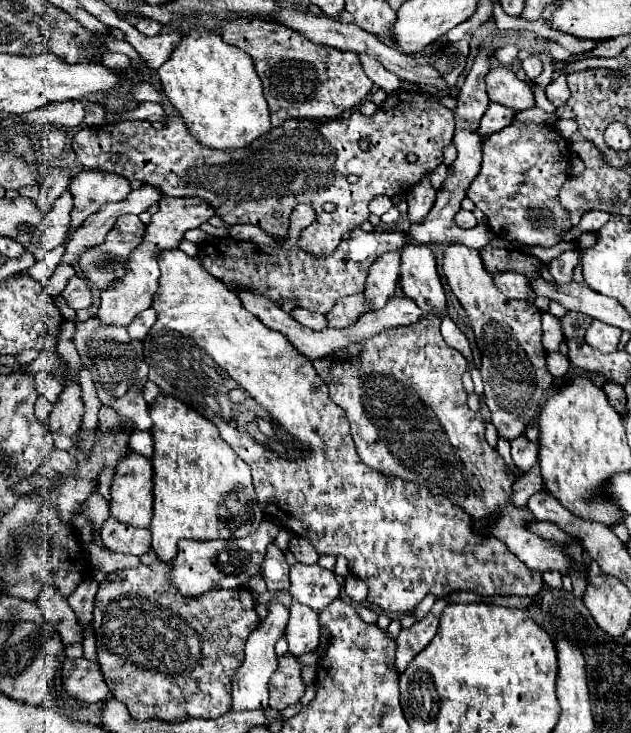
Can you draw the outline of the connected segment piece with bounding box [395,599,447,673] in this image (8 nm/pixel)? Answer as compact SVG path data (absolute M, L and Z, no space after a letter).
M437 599L433 609L427 613L427 617L423 621L413 623L409 629L403 629L397 637L397 649L395 649L395 671L403 673L405 667L411 663L411 659L423 651L425 645L429 645L429 641L433 639L433 635L437 633L437 625L439 625L439 615L441 611L447 607L445 599Z

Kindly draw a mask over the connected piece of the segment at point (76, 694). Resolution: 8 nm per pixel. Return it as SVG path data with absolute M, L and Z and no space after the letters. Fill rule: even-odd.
M65 659L61 667L61 683L67 695L79 703L101 703L109 695L109 687L97 663L81 659Z

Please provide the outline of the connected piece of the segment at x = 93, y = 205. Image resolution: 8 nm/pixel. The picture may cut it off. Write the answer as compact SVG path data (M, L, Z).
M83 169L71 179L69 187L75 209L71 211L71 229L79 227L91 213L99 211L105 203L117 203L129 195L131 185L121 175L113 175L99 169Z

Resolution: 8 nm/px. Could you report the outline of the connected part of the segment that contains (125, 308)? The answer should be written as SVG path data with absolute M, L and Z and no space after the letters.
M163 197L159 203L159 211L151 217L149 225L145 225L143 243L139 247L135 247L131 251L129 259L123 263L125 275L101 291L101 297L99 297L101 303L99 303L99 313L97 313L101 317L101 321L129 325L137 313L147 309L151 305L153 293L159 287L159 283L157 283L159 281L159 263L157 263L159 253L163 253L167 249L175 249L183 241L185 231L199 227L201 223L205 223L213 215L215 215L215 211L211 207L205 207L205 203L201 203L199 199Z

